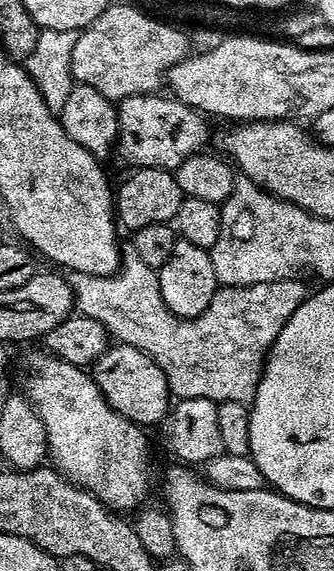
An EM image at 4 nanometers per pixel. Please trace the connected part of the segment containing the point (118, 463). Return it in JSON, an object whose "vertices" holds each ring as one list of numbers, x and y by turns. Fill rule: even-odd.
{"vertices":[[39,351,24,361,20,377,27,397,46,427,50,461,57,473,73,481,113,511,135,510,149,496,152,453,143,428,110,407,87,368]]}

